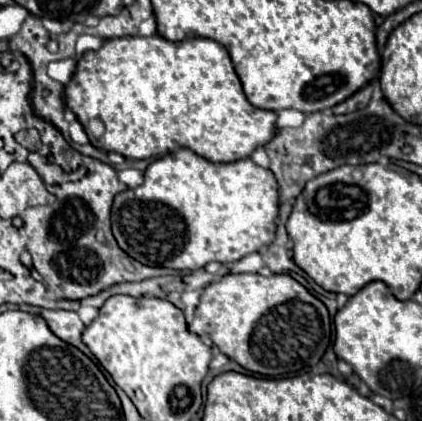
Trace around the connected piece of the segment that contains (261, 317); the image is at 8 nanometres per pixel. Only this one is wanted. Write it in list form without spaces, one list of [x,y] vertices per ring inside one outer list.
[[[228,273],[218,283],[204,287],[194,321],[188,327],[202,339],[210,339],[224,355],[244,369],[266,375],[298,375],[316,365],[330,345],[330,315],[326,305],[290,275]]]

